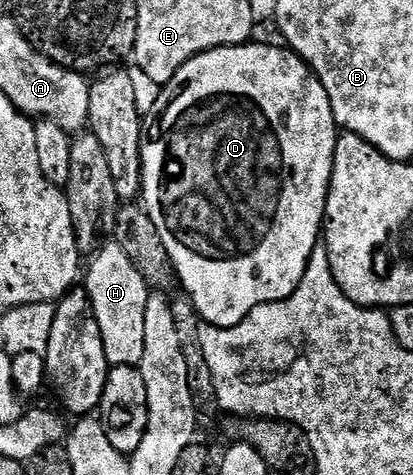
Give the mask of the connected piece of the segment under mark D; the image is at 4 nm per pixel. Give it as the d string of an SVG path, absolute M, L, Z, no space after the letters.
M255 41L216 46L188 60L160 89L155 102L150 103L148 110L151 111L148 114L146 111L142 119L143 135L139 145L143 161L142 205L153 224L157 224L157 232L161 232L161 240L165 244L165 252L175 271L178 285L187 289L184 290L186 297L199 311L200 319L212 326L235 326L260 302L278 302L294 291L303 279L312 251L320 241L323 216L327 212L327 193L331 187L337 127L331 101L321 80L294 50L282 45L262 46Z

